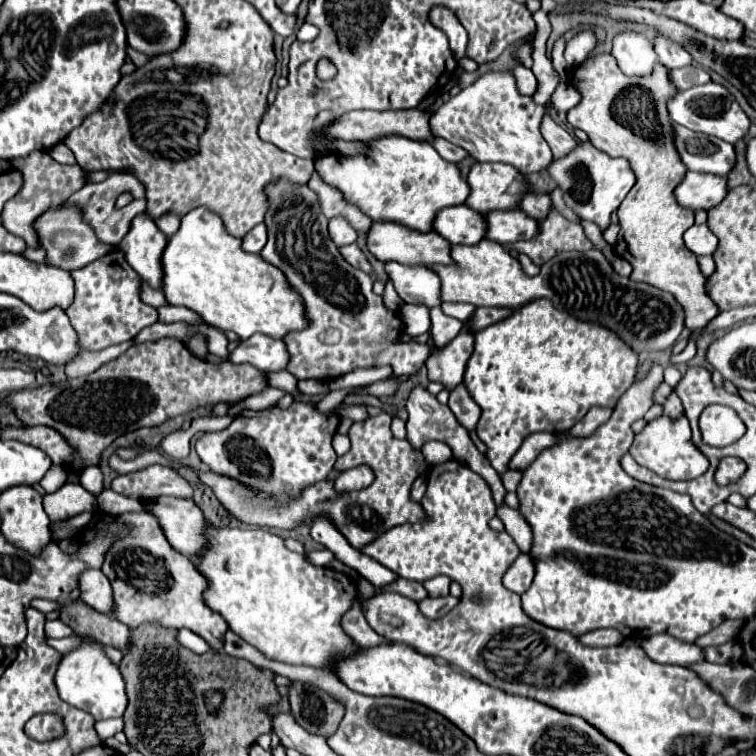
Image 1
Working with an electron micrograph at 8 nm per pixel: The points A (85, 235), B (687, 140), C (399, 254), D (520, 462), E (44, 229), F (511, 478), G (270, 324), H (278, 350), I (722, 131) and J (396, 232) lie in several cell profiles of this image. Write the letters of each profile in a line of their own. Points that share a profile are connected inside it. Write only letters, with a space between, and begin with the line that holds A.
A E
B
C J
D
F
G
H
I

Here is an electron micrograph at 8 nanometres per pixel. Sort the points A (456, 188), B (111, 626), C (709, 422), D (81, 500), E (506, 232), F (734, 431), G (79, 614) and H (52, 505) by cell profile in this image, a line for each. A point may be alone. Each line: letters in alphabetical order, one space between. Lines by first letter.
A
B G
C F
D H
E

